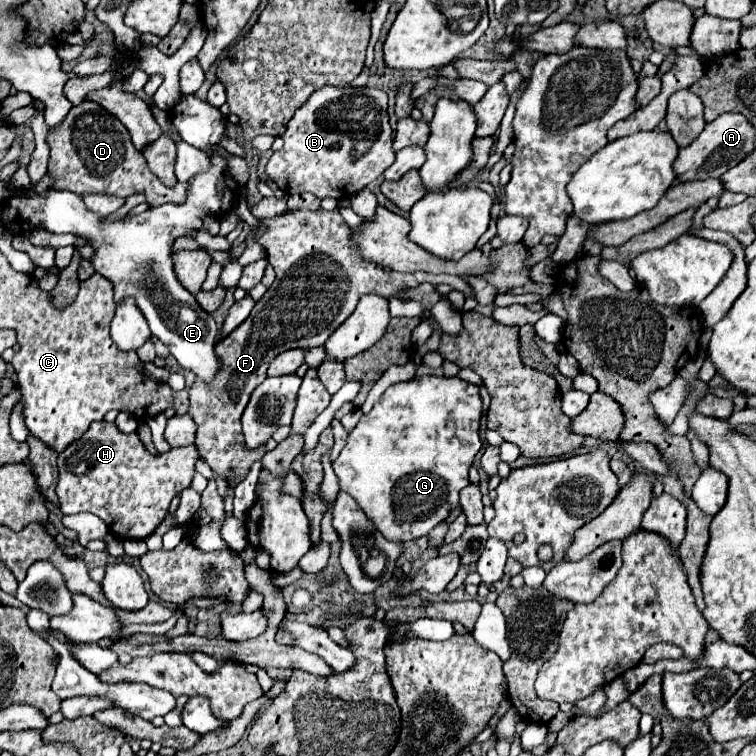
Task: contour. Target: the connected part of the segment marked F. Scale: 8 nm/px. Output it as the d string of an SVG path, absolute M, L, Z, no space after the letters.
M297 209L297 211L285 211L277 217L261 219L261 221L265 223L267 231L257 241L265 247L267 261L273 265L277 279L267 289L267 293L255 303L251 315L231 335L221 339L219 345L215 347L215 351L219 353L219 359L223 361L223 369L219 369L219 373L211 381L195 379L193 385L189 387L189 395L191 395L189 415L197 423L195 447L199 449L199 457L203 457L203 461L207 461L207 465L213 469L213 473L221 475L233 487L237 483L241 483L247 477L251 465L267 453L265 444L257 449L245 447L243 433L241 433L241 413L243 413L253 389L267 377L269 363L279 353L283 353L287 349L295 349L295 347L301 347L301 349L321 347L327 341L327 337L353 313L359 299L369 293L375 293L385 299L393 299L401 291L419 287L421 283L433 283L433 285L451 285L453 289L461 291L466 297L475 296L473 288L463 278L457 276L431 275L431 273L423 273L423 271L417 271L417 273L395 273L393 271L391 275L387 275L381 265L367 261L359 253L359 249L355 249L351 245L351 231L349 231L347 223L343 221L343 217L339 215L339 209L333 209L333 211Z

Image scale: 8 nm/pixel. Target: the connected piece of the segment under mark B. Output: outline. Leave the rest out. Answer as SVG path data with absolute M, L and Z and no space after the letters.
M323 87L297 109L283 133L283 149L273 153L267 163L267 175L285 193L309 191L319 199L347 199L395 161L391 127L387 117L387 93L367 87Z

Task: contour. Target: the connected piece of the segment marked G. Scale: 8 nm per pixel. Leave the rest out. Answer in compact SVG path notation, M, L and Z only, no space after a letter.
M425 375L391 385L349 433L345 449L333 463L341 491L349 493L359 503L359 507L389 541L425 537L437 523L449 517L449 513L459 505L459 491L469 485L469 467L481 449L479 419L479 389L459 377L449 379Z

